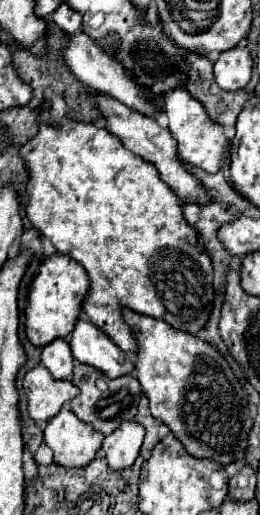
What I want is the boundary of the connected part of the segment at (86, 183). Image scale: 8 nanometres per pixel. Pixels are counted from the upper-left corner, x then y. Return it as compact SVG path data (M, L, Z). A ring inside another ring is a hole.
M66 121L60 129L42 125L38 135L20 149L20 157L30 171L30 203L26 215L62 255L70 255L88 271L92 287L84 301L84 313L100 331L104 331L122 351L136 353L138 343L132 329L122 319L124 307L140 315L162 319L174 329L190 335L198 335L198 331L204 329L214 303L212 259L204 251L204 245L200 245L198 231L186 223L182 201L158 177L154 165L124 149L122 141L106 129L78 125L76 121Z

